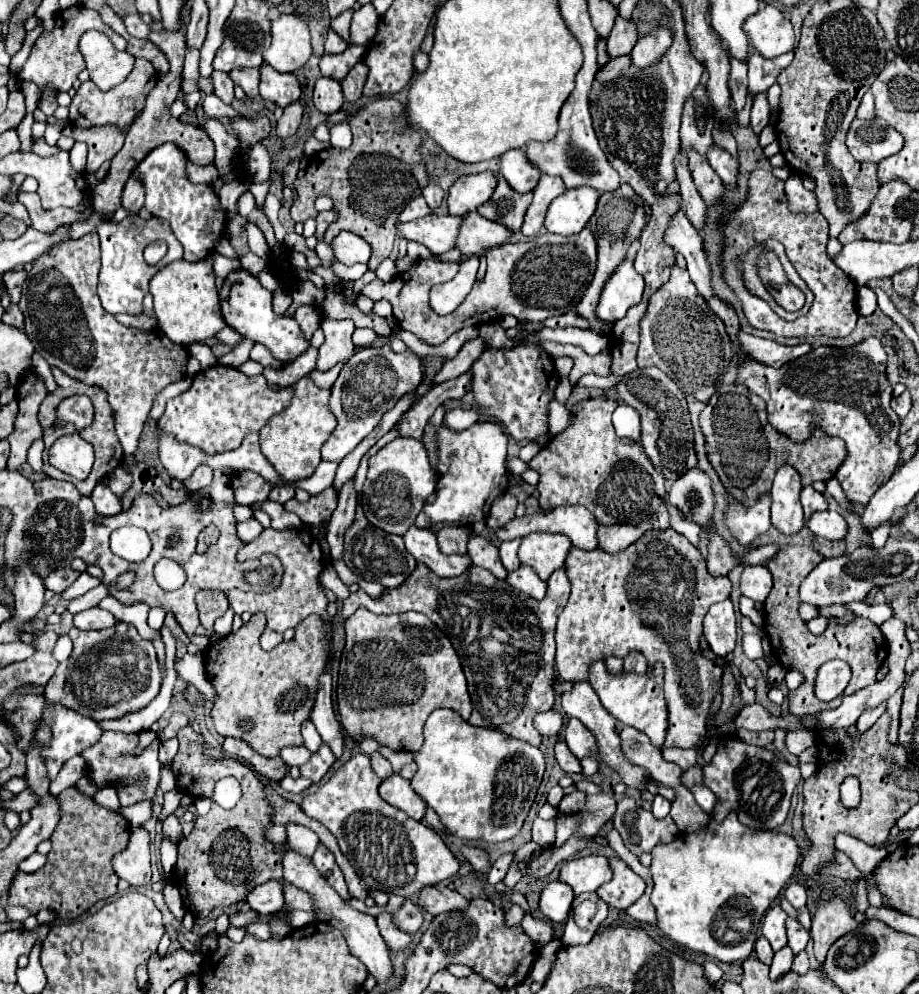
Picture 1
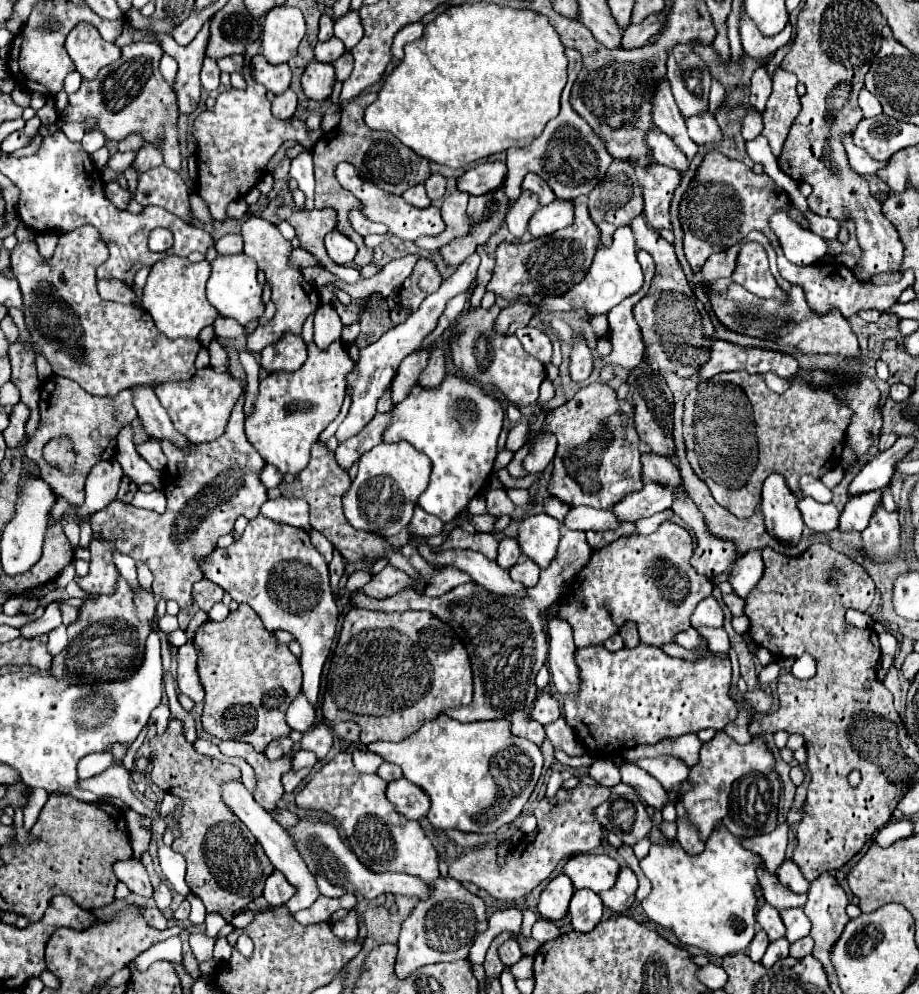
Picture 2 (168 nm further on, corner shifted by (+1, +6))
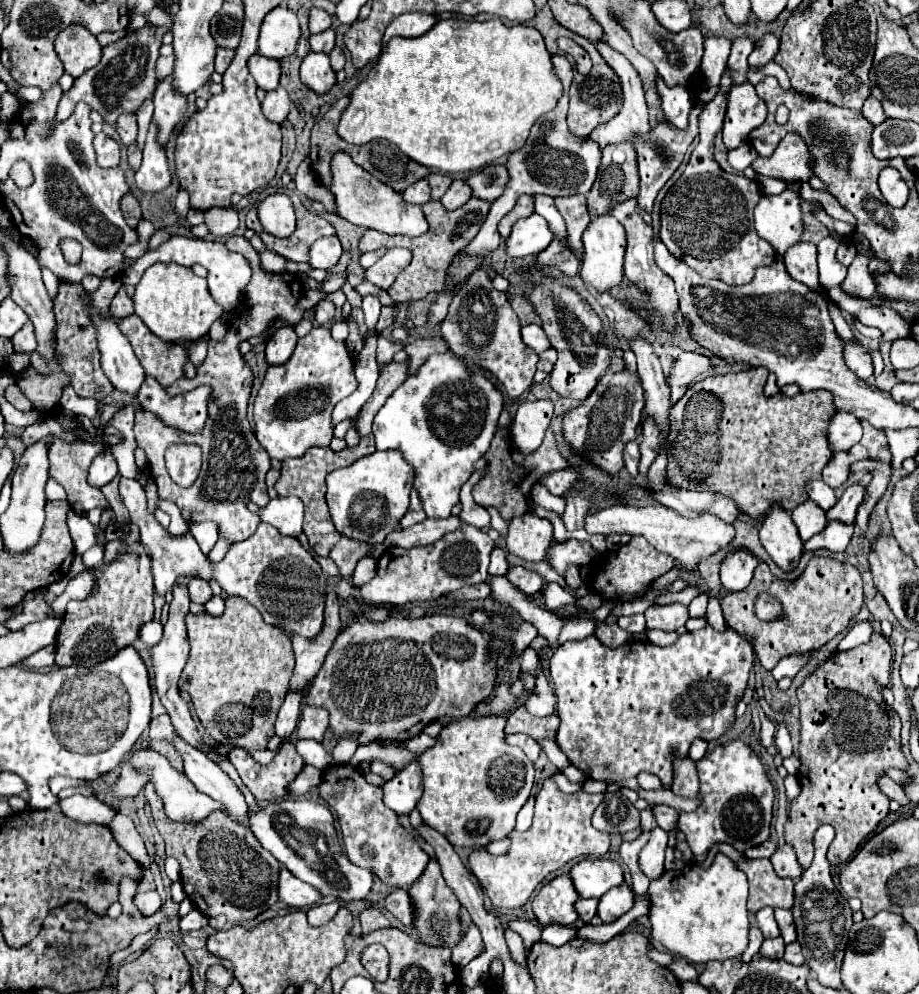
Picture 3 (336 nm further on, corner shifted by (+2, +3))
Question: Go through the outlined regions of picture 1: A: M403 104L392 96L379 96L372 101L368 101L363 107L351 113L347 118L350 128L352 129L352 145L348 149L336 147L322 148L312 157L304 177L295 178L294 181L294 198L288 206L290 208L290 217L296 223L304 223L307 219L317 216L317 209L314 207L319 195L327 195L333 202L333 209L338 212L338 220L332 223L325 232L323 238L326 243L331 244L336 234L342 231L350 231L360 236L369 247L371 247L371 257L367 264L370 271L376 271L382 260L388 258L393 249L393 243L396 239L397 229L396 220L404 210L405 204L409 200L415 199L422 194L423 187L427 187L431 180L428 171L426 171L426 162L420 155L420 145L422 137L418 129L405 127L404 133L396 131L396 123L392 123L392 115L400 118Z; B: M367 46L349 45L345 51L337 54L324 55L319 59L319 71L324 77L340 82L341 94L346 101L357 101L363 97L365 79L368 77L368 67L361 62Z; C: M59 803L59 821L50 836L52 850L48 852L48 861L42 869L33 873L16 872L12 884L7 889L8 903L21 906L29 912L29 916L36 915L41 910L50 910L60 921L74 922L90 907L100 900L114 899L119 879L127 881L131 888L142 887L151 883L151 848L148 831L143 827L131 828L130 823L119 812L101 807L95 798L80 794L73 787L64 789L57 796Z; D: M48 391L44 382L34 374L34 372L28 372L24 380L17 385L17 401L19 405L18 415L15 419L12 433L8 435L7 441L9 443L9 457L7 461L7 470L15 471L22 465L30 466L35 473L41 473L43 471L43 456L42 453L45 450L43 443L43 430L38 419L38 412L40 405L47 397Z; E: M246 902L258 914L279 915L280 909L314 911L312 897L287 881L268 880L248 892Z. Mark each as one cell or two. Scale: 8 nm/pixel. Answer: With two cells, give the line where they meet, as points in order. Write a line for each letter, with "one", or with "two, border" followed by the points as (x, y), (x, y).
A: one
B: two, border (360, 62), (349, 71), (338, 80)
C: two, border (131, 828), (127, 844), (110, 862), (113, 872), (119, 878)
D: two, border (42, 438), (35, 439), (27, 448), (26, 464)
E: two, border (283, 881), (283, 895), (285, 908)

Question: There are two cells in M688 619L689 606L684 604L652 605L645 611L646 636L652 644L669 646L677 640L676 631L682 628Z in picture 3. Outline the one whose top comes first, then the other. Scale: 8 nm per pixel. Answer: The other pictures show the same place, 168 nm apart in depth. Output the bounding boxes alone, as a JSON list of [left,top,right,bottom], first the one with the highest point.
[[645,603,689,631],[645,630,678,646]]

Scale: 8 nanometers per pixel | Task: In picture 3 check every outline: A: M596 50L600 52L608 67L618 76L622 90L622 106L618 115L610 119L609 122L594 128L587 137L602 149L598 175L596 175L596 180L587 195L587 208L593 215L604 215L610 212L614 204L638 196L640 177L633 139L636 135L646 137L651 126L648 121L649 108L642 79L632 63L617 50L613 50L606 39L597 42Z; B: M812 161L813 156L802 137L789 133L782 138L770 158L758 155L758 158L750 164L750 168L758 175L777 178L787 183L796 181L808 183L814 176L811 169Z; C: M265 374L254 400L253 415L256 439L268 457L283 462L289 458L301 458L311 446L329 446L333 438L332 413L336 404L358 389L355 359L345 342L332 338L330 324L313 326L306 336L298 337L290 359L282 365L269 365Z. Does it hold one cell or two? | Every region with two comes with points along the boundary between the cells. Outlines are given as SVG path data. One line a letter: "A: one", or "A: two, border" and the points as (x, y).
A: two, border (632, 142), (625, 140), (618, 143), (610, 143), (601, 148)
B: one
C: one

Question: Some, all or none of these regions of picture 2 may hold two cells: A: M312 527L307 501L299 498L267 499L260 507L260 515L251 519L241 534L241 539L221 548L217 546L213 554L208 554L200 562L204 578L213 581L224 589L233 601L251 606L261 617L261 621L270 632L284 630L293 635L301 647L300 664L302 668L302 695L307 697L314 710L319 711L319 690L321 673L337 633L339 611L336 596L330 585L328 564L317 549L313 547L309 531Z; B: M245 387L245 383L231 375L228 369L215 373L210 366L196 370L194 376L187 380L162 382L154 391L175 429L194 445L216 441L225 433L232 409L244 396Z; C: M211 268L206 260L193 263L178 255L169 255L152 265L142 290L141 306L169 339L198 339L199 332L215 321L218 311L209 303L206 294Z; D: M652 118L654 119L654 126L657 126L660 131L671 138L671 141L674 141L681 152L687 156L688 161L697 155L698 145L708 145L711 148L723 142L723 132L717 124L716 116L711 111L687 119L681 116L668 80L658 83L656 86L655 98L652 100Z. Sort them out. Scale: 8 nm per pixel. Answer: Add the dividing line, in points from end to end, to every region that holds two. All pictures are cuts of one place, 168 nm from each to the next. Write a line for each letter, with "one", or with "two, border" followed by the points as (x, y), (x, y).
A: two, border (260, 515), (262, 514), (272, 521), (303, 528), (308, 532)
B: one
C: one
D: two, border (686, 119), (684, 123), (687, 135), (697, 145)

